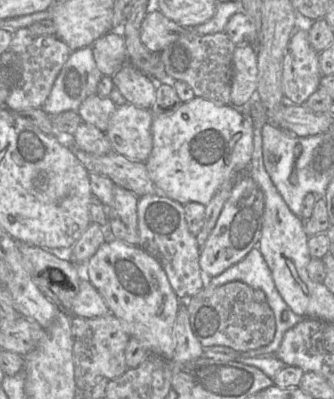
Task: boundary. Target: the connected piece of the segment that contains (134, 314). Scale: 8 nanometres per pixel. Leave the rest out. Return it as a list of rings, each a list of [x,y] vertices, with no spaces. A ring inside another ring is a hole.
[[[112,238],[114,240],[104,242],[89,259],[89,282],[100,293],[110,313],[120,321],[131,338],[140,341],[150,354],[172,360],[175,352],[173,326],[180,299],[158,260],[139,246]]]

